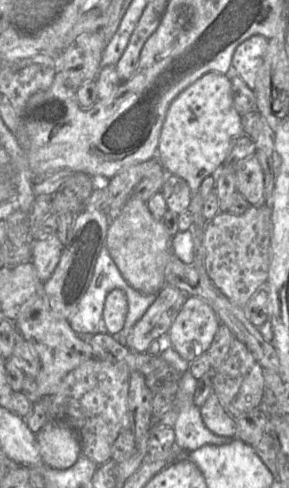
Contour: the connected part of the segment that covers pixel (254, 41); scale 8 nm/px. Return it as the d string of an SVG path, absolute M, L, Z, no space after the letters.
M255 34L238 45L232 57L234 70L253 90L267 46L268 39L263 35Z

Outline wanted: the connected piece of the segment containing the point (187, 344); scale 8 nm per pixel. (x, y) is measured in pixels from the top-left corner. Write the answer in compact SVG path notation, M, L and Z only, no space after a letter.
M188 297L166 334L168 343L190 363L208 350L220 324L209 304Z

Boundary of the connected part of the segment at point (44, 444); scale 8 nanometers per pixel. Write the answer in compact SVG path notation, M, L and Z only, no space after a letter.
M48 420L36 433L41 460L47 467L65 470L81 454L81 445L75 430L62 420Z

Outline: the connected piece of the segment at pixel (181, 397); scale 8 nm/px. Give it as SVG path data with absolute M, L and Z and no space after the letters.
M189 370L180 379L173 404L178 412L174 423L175 445L184 452L190 452L204 445L222 445L232 438L212 433L203 423L200 407L194 404L193 398L198 379Z

